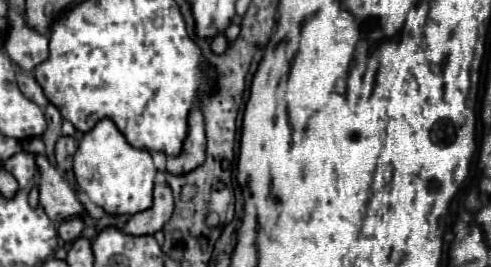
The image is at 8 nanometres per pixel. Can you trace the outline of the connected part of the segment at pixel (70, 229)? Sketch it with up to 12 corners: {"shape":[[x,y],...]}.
{"shape":[[69,219],[59,225],[63,241],[75,241],[83,231],[83,219]]}

